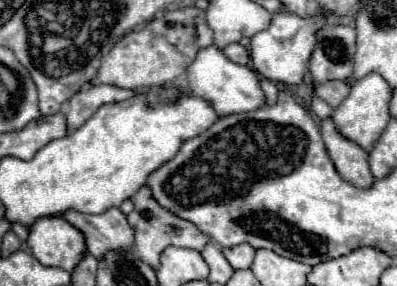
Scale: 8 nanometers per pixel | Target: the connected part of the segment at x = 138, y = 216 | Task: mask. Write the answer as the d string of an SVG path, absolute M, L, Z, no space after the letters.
M140 187L132 201L134 201L134 211L128 215L128 223L134 229L134 237L136 237L134 249L140 255L140 259L144 263L148 263L152 269L158 267L160 251L164 251L164 247L174 245L174 247L188 247L188 249L200 251L200 247L204 247L210 241L194 223L188 223L188 221L172 215L170 211L164 211L164 207L160 207L148 195L148 187Z

